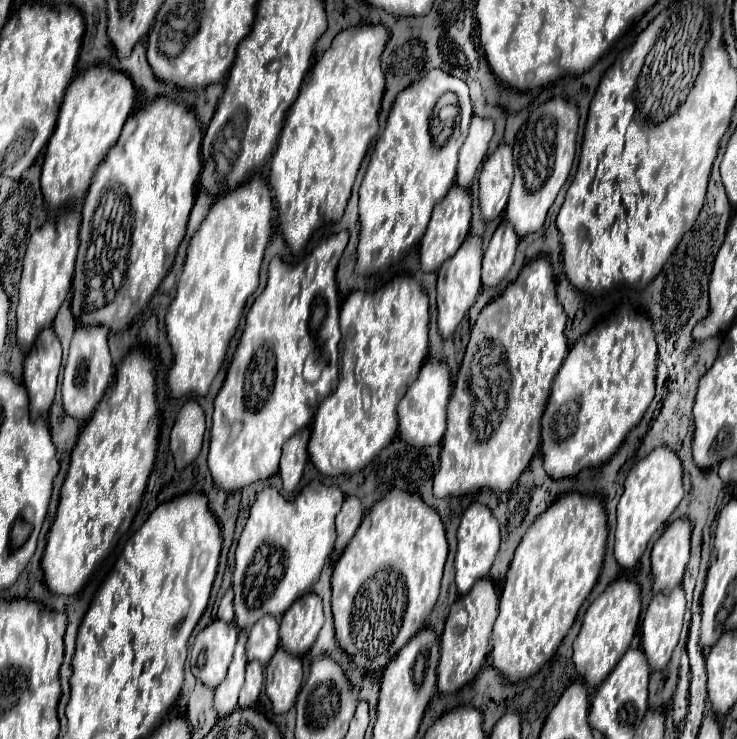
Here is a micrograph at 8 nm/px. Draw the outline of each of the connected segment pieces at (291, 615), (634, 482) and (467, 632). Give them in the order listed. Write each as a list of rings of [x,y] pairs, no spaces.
[[[308,592],[302,598],[298,598],[282,616],[280,646],[294,656],[306,654],[316,642],[322,624],[322,598],[314,592]]]
[[[660,446],[652,450],[642,462],[638,462],[630,470],[618,502],[618,528],[614,546],[614,556],[622,568],[636,566],[654,532],[668,522],[668,510],[674,512],[682,496],[682,464],[670,446]]]
[[[488,578],[478,580],[466,596],[460,596],[452,604],[450,616],[446,618],[444,634],[440,638],[442,658],[438,666],[438,692],[442,694],[456,692],[458,688],[474,680],[474,676],[480,672],[488,654],[488,642],[496,614],[498,614],[498,592]]]

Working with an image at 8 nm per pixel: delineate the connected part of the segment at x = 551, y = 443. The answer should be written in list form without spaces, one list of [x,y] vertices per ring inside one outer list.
[[[623,301],[620,305],[619,311],[616,312],[616,316],[596,324],[588,334],[580,336],[578,342],[570,348],[558,376],[554,378],[552,382],[552,390],[550,390],[550,398],[548,398],[548,406],[544,410],[544,416],[542,416],[542,456],[544,456],[544,470],[548,472],[548,476],[552,476],[554,480],[558,478],[568,478],[568,476],[576,476],[580,470],[584,468],[594,468],[594,466],[600,466],[604,464],[622,444],[622,440],[626,438],[626,434],[642,420],[646,408],[650,406],[652,398],[654,398],[654,374],[656,374],[656,340],[654,340],[654,322],[648,314],[642,314],[641,312],[632,312],[637,310],[631,309],[631,304]]]

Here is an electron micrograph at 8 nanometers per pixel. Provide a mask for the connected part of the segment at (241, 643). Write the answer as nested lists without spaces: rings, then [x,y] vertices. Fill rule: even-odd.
[[[240,630],[228,674],[222,680],[222,684],[216,688],[214,708],[218,708],[220,716],[228,716],[230,712],[234,712],[234,708],[238,708],[238,692],[240,692],[240,686],[244,684],[244,668],[248,664],[246,640],[248,640],[246,630]]]

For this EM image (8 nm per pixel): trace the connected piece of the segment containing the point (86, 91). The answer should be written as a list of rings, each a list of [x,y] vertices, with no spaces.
[[[106,64],[86,68],[70,82],[42,166],[42,192],[50,210],[58,210],[86,196],[96,166],[116,144],[122,124],[130,116],[136,100],[138,90],[130,76]]]

